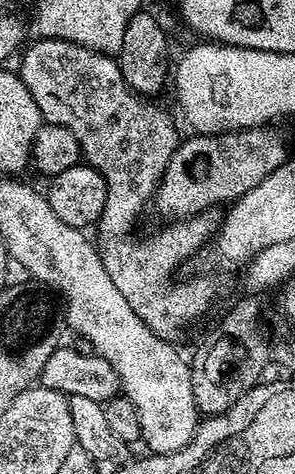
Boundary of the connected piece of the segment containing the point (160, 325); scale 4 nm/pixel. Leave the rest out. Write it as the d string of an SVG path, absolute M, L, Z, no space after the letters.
M53 37L36 39L33 42L32 46L29 44L23 50L24 58L23 53L19 58L21 61L18 72L22 83L26 83L26 91L34 95L36 109L47 124L66 125L70 131L74 131L74 139L78 139L80 144L81 158L99 171L108 188L106 207L94 226L95 232L100 232L98 248L102 263L106 271L110 271L114 287L118 287L126 303L134 307L134 315L138 315L138 319L142 319L142 323L146 323L146 327L150 327L150 331L158 334L163 341L179 342L179 337L215 303L216 285L208 277L176 281L176 272L183 261L190 260L207 241L209 244L215 238L216 231L220 228L221 214L215 208L205 209L192 217L173 220L165 224L168 225L165 229L160 229L149 237L139 237L136 234L136 224L144 213L144 204L153 200L170 163L170 155L174 155L174 151L180 146L182 134L176 130L176 125L166 110L152 105L156 103L141 97L130 88L115 56Z

